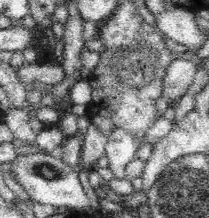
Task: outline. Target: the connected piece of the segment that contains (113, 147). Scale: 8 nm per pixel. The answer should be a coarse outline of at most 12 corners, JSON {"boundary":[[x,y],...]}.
{"boundary":[[123,128],[108,136],[106,155],[114,178],[128,179],[139,140]]}

